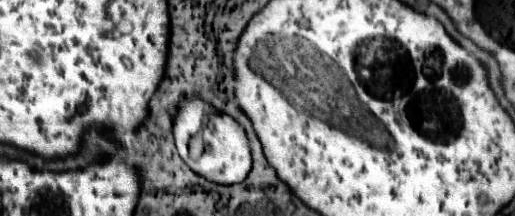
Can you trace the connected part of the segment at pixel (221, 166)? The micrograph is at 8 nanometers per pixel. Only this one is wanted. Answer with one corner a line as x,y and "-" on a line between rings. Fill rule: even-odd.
184,99
180,103
180,109
174,117
174,139
180,157
184,163
200,177
206,177
212,183
218,185
234,185
242,183
250,171
250,147
244,129
228,115
216,115
212,111
212,105
200,103
200,99
-
194,135
202,135
204,151
198,159
190,157
190,139

